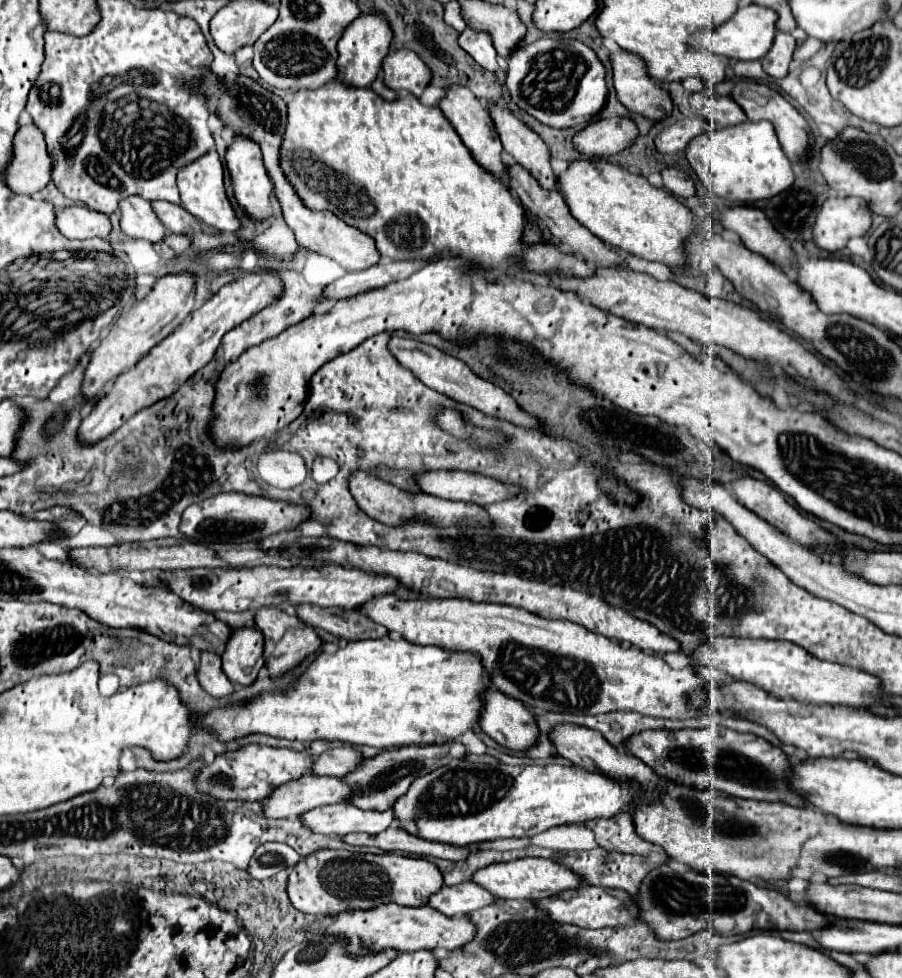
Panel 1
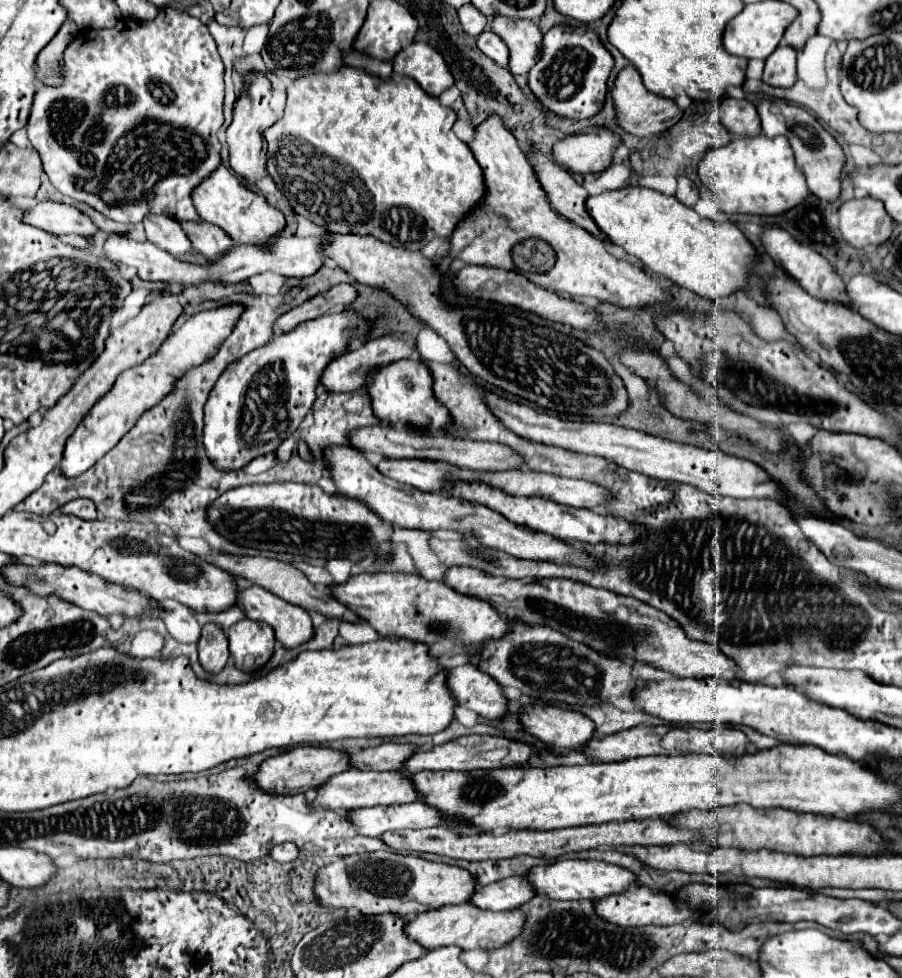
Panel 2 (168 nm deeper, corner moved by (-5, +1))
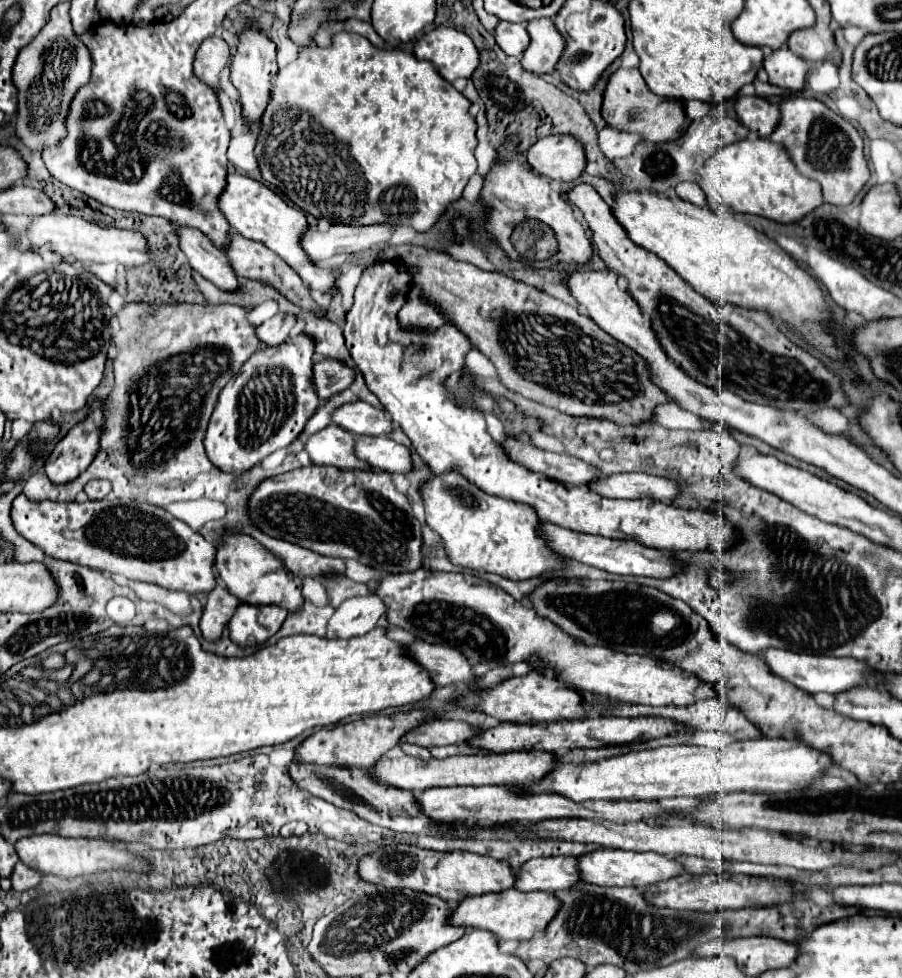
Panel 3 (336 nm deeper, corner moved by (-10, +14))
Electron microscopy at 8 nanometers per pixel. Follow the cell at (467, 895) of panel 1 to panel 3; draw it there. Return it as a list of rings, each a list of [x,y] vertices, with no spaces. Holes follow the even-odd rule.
[[[542,857],[524,863],[520,869],[516,869],[516,889],[520,891],[560,891],[570,889],[576,883],[580,883],[580,869],[578,869],[578,857]]]

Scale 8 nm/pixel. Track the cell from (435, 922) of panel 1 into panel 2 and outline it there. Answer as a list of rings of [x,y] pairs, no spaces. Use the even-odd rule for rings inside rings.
[[[457,904],[457,906],[443,906],[429,912],[423,912],[409,920],[403,926],[405,936],[419,942],[427,950],[441,948],[441,946],[459,946],[461,950],[491,950],[507,944],[507,940],[515,938],[523,926],[523,912],[511,910],[511,912],[491,912],[491,910],[479,910],[471,904]]]

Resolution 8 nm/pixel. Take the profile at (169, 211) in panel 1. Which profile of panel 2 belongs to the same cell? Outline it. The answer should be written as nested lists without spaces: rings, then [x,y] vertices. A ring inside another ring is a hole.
[[[181,222],[181,226],[187,232],[193,248],[207,260],[215,260],[219,254],[227,252],[227,248],[235,246],[235,242],[219,226],[213,226],[209,222]]]

